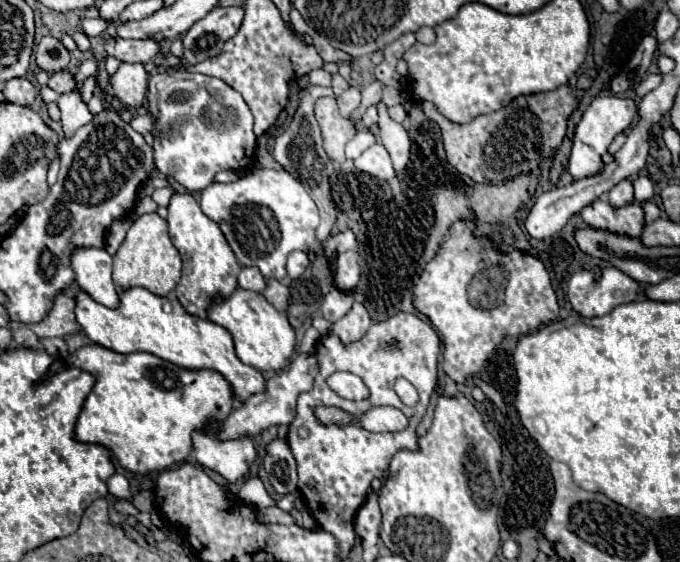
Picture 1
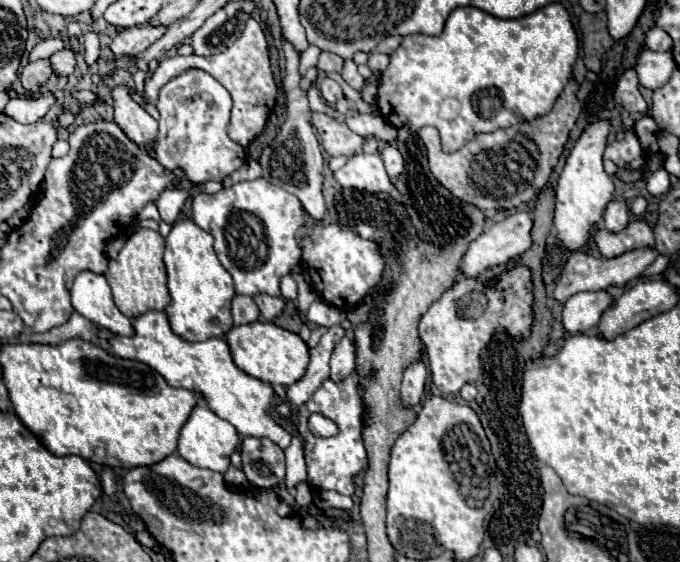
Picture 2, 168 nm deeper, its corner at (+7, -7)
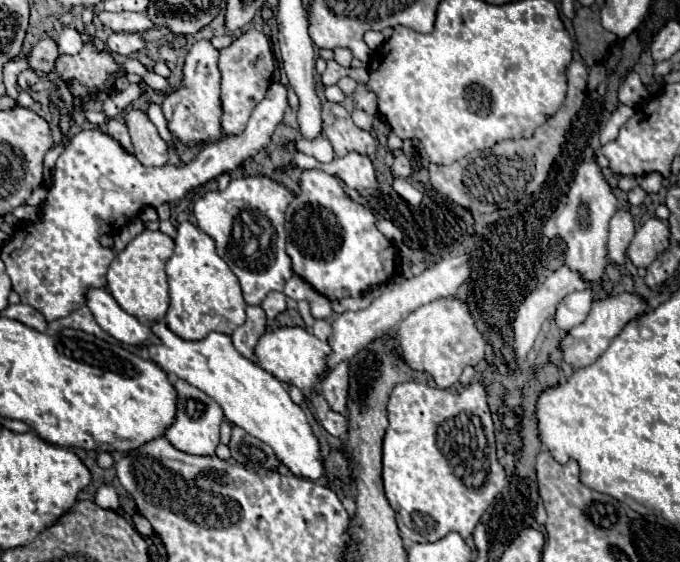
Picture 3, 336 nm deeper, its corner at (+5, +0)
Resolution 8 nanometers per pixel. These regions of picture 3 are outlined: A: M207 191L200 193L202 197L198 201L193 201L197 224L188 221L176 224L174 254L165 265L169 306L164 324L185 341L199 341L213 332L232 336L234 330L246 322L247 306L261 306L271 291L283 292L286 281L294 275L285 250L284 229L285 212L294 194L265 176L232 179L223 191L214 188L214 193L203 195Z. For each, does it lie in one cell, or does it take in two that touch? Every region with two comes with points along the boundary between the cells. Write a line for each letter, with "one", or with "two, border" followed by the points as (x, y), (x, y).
A: two, border (196, 225), (213, 240), (215, 252), (237, 278), (247, 305)

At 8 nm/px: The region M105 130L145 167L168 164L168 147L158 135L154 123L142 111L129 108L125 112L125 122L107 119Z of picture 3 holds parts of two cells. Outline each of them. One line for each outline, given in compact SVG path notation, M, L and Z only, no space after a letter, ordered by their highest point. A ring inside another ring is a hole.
M129 108L125 112L125 125L130 133L136 159L142 165L159 167L168 164L168 147L146 114Z
M116 118L107 119L105 130L114 141L120 144L120 147L122 147L124 151L130 153L130 155L135 155L130 133L125 122L121 122Z

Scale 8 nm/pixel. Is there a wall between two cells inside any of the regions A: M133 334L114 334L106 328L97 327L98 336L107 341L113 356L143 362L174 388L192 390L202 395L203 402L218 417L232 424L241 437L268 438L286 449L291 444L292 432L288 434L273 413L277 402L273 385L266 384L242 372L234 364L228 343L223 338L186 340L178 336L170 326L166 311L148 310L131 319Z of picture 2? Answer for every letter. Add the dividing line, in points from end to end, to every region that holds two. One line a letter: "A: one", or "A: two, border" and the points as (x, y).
A: one

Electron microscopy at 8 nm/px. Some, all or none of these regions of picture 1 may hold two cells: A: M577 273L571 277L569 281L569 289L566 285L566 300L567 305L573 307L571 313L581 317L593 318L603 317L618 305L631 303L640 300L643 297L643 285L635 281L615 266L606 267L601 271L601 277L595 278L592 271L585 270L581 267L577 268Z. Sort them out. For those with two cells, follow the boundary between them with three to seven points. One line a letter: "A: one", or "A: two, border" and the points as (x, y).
A: one

